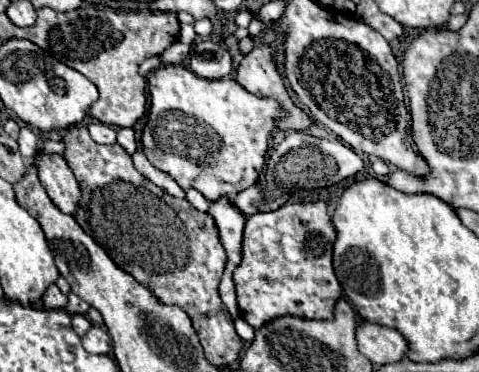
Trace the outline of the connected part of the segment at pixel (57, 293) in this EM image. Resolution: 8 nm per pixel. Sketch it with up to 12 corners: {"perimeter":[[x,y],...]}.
{"perimeter":[[55,284],[43,294],[45,308],[65,308],[67,296]]}

